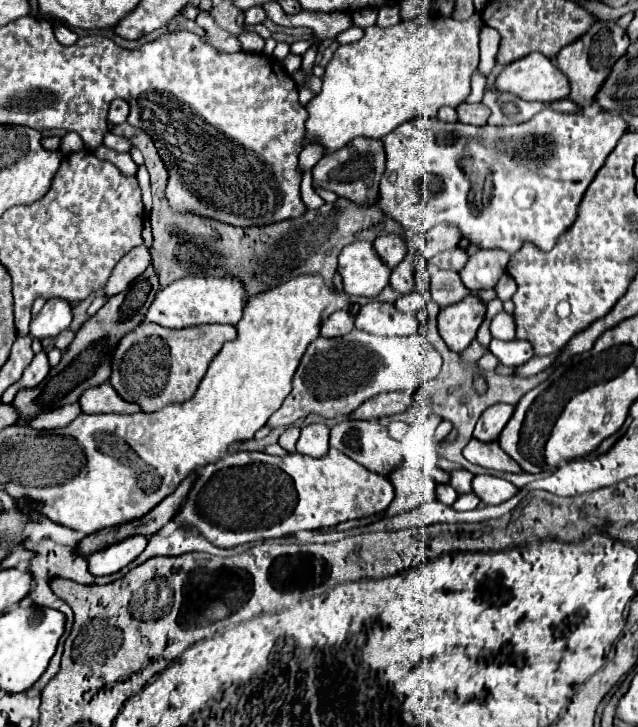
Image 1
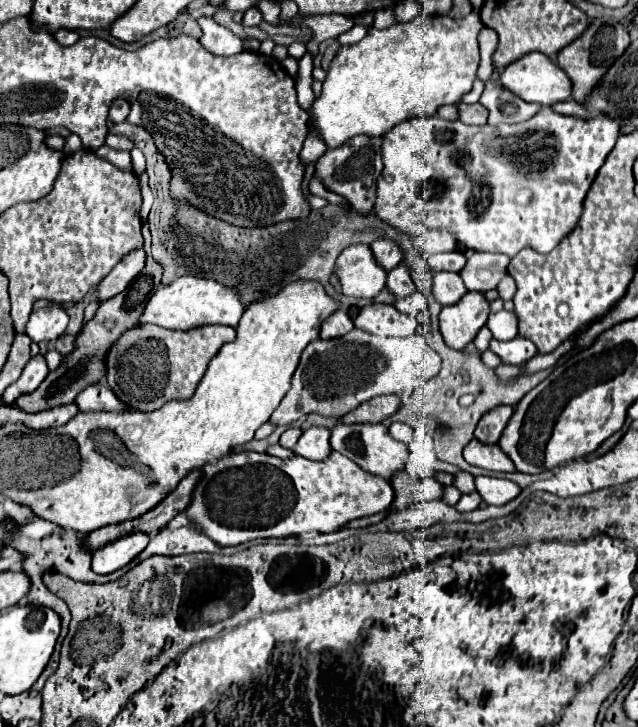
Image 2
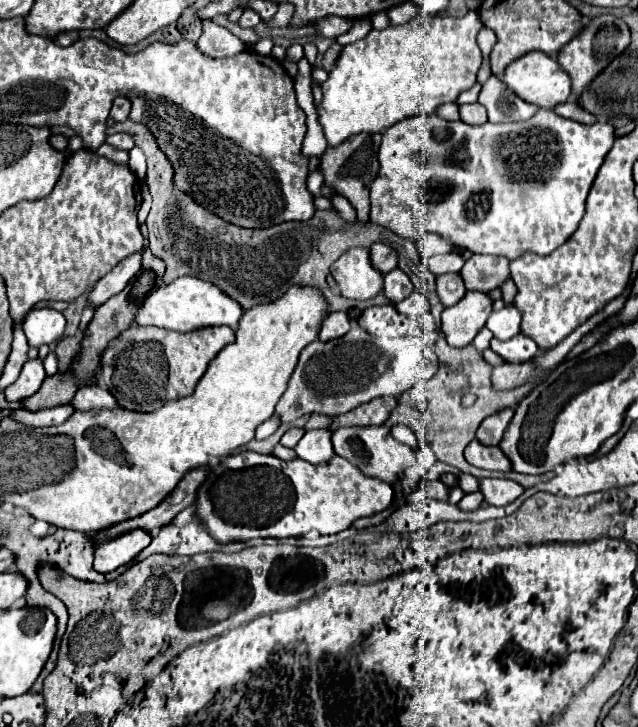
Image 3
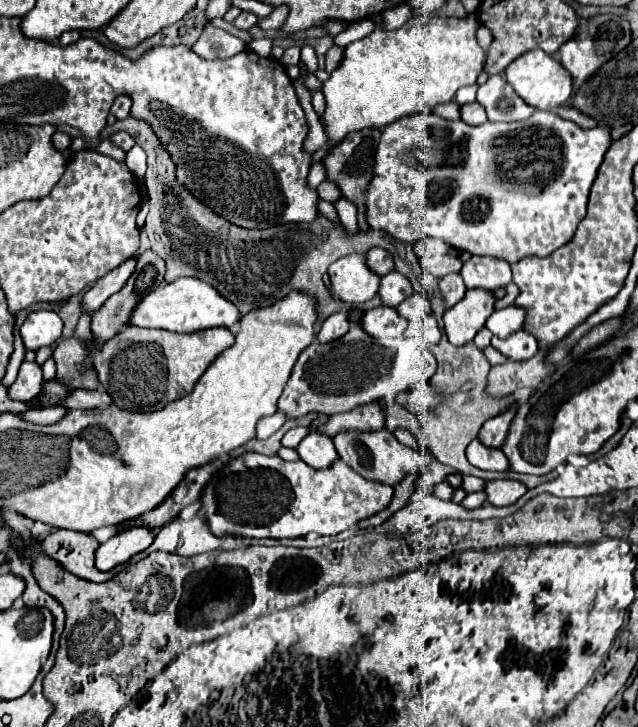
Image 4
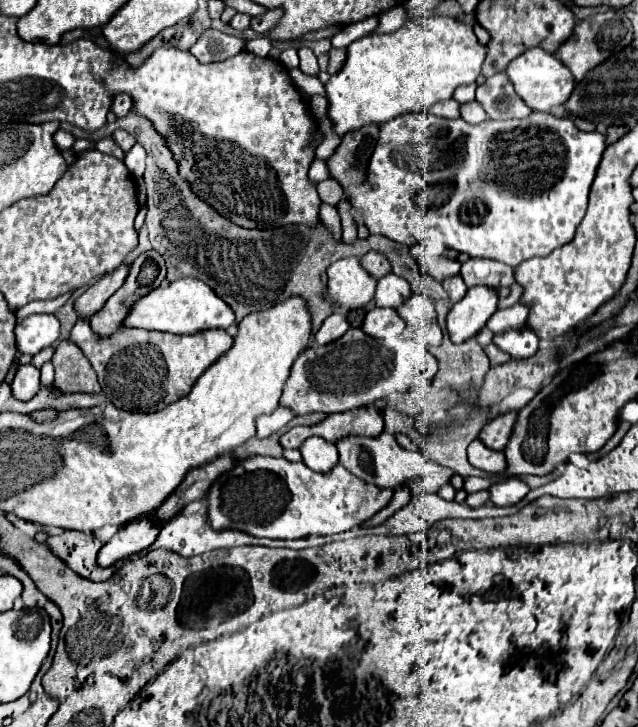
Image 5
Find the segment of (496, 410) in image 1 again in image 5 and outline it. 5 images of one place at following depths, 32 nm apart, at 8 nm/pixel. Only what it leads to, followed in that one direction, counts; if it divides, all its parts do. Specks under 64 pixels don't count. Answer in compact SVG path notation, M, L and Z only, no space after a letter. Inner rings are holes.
M514 410L506 412L506 414L500 414L500 416L496 416L496 418L492 418L484 424L478 438L492 450L504 450L514 422L516 422L516 412Z

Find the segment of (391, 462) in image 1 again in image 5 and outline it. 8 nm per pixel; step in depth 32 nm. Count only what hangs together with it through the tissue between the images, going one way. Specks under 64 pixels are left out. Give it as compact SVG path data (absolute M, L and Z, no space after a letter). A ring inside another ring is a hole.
M382 432L380 436L344 436L344 440L340 440L340 444L336 444L338 454L340 454L340 462L358 478L362 478L364 482L382 486L382 488L396 488L400 484L404 484L406 480L416 480L422 476L422 464L420 464L420 456L416 452L410 452L406 448L402 448L396 438L388 432Z

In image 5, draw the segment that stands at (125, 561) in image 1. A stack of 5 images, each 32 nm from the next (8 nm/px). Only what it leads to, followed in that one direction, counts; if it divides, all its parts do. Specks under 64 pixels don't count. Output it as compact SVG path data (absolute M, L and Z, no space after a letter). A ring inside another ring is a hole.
M138 516L132 522L124 524L110 542L106 542L98 552L98 566L110 568L120 560L126 560L128 556L150 548L150 544L156 540L160 532L160 526L150 522L146 516Z

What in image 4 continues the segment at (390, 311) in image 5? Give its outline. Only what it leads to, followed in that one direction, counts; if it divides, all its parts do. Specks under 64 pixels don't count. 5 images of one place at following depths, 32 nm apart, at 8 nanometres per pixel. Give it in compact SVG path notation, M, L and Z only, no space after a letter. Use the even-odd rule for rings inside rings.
M378 306L368 310L362 320L360 326L372 334L374 338L380 336L402 336L404 330L408 328L408 320L404 320L394 308L388 306Z

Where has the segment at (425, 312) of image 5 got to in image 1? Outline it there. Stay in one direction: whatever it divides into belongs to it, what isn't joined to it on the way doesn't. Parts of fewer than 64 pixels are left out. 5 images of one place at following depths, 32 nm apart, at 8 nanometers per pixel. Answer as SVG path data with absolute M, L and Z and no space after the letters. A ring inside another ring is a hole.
M410 292L410 294L400 296L400 298L396 300L396 308L398 308L400 312L412 312L412 314L416 314L418 310L424 308L424 298L422 298L418 292Z

